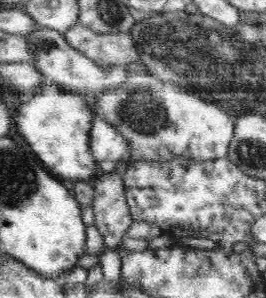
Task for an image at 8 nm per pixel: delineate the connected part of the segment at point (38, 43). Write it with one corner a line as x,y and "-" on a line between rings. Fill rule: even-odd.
37,27
24,37
24,43
26,51
30,54
30,63
43,80
57,83
65,90
79,94
87,104
92,103
101,90
109,86
118,86
127,78
128,71
125,64
102,67
99,63
83,56
78,50
71,48
65,40
64,33

